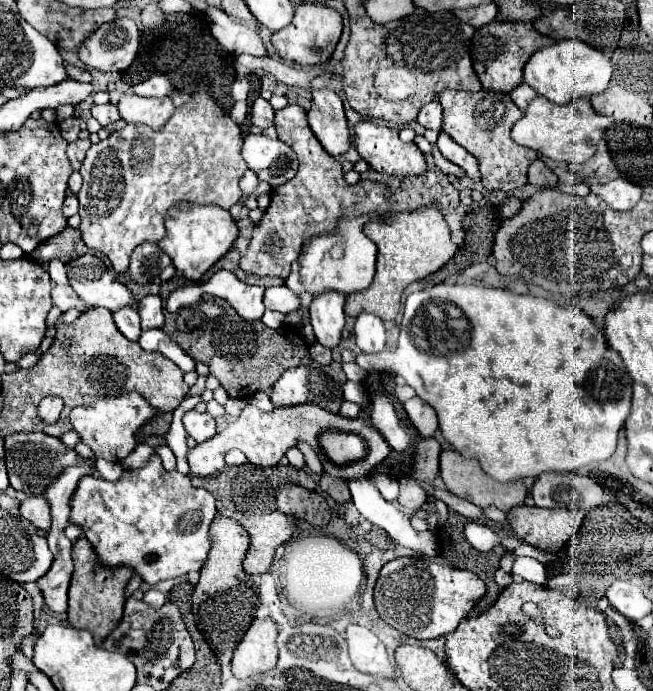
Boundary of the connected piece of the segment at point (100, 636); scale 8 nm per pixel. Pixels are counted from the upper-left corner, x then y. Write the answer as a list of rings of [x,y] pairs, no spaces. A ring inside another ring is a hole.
[[[80,538],[72,550],[74,556],[74,574],[68,590],[68,622],[74,628],[82,628],[92,632],[94,644],[102,644],[102,640],[118,626],[124,610],[124,588],[132,576],[128,566],[104,568],[96,562],[96,552],[86,538]]]

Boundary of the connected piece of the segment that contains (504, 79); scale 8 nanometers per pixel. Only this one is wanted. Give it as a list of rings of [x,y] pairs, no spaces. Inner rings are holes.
[[[490,22],[476,30],[472,38],[472,62],[474,70],[482,82],[484,90],[500,90],[512,92],[518,84],[522,84],[522,70],[528,58],[540,48],[552,44],[554,40],[542,36],[534,30],[530,22]]]

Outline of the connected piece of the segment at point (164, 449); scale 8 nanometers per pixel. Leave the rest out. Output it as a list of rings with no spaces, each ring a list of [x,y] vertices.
[[[156,446],[156,454],[160,456],[162,460],[162,466],[164,470],[176,470],[176,458],[174,458],[174,452],[168,448],[168,446]]]

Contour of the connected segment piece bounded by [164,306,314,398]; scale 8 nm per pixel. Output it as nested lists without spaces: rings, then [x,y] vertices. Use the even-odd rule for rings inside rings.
[[[228,306],[228,312],[208,324],[202,332],[184,334],[180,330],[164,330],[186,354],[196,362],[204,362],[210,368],[210,374],[220,380],[230,398],[250,398],[258,390],[268,390],[274,382],[294,366],[314,366],[314,360],[308,354],[302,332],[290,326],[278,330],[268,328],[266,324],[246,322],[240,318],[234,308]]]

